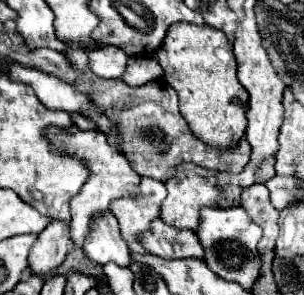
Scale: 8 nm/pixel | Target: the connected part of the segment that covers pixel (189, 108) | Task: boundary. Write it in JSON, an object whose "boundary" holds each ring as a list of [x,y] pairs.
{"boundary":[[[178,22],[170,26],[156,58],[164,68],[164,80],[178,94],[180,114],[186,118],[192,134],[218,150],[236,146],[246,132],[248,94],[236,78],[236,58],[226,36],[210,26]]]}

